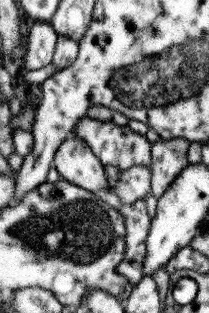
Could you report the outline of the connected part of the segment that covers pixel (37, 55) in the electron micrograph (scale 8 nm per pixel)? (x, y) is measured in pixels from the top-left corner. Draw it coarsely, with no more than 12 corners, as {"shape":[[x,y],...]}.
{"shape":[[33,22],[27,34],[27,71],[52,62],[57,37],[50,23]]}

